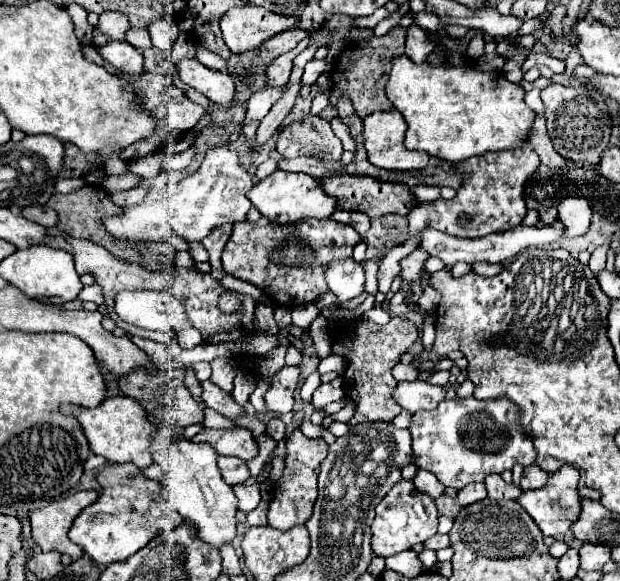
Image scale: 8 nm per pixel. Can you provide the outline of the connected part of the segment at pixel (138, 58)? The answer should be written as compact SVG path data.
M108 42L108 44L100 46L98 52L106 62L114 64L120 72L126 72L126 74L144 72L142 52L128 42Z

